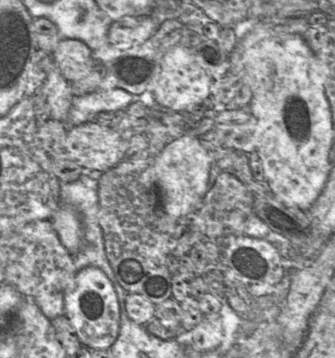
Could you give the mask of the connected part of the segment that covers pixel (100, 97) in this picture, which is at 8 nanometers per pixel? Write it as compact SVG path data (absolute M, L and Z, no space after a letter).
M121 88L97 90L74 96L66 118L66 126L76 126L93 121L100 112L126 109L133 102L133 95Z

